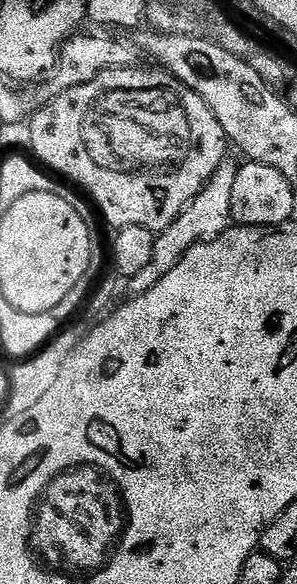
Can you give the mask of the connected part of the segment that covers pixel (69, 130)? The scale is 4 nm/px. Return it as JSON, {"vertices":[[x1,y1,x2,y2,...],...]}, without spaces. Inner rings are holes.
{"vertices":[[145,66,112,68,95,78,91,78,83,86,64,89,60,94,54,95,48,104,42,104,40,108,34,111,27,127,29,127,29,144,33,147,34,152,32,155,46,169,52,170,58,177,72,182,78,189,84,190,88,199,95,205,96,211,100,215,102,212,106,222,113,224,114,229,143,226,148,232,156,234,167,226,171,226,171,222,175,222,175,218,179,218,182,210,196,198,199,190,203,190,205,183,213,177,215,170,219,170,219,166,226,163,225,148,227,149,227,141,223,126,219,126,219,118,215,118,215,114,211,114,207,102,203,102,203,98,199,98,199,94,195,94,195,90,191,90,186,84,176,80,171,72,153,71,157,72,148,72]]}

